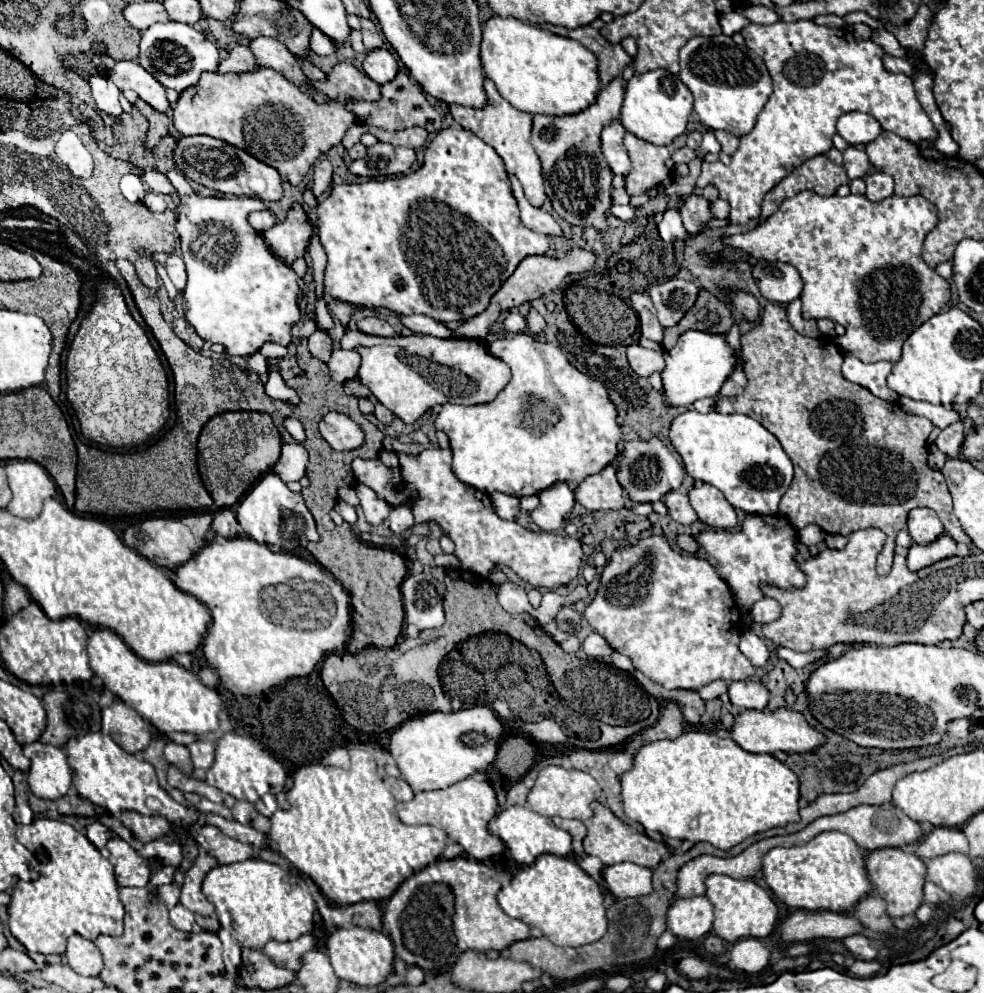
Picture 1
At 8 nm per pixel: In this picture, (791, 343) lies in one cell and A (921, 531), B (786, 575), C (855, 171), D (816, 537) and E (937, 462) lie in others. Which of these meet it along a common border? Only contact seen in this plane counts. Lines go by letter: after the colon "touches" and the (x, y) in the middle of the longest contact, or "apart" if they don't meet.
A: touches (932, 510)
B: touches (788, 520)
C: apart
D: touches (813, 523)
E: touches (927, 462)

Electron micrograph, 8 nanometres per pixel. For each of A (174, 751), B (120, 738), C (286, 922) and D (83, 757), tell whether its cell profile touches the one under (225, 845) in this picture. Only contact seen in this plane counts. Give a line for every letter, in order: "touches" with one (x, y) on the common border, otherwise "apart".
A: apart
B: apart
C: touches (236, 861)
D: touches (228, 835)

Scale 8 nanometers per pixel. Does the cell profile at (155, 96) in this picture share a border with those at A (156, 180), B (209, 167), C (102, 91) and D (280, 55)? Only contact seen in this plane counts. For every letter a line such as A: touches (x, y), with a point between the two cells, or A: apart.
A: apart
B: apart
C: touches (113, 82)
D: apart

